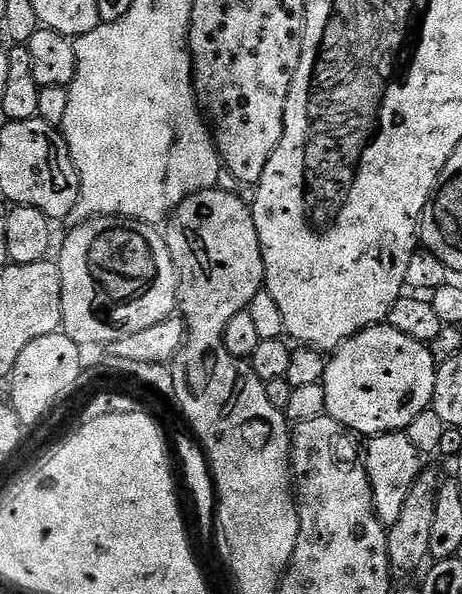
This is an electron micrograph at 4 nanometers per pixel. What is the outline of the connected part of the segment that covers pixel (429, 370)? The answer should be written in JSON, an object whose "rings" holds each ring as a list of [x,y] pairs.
{"rings":[[[388,323],[364,328],[340,344],[336,352],[328,357],[323,381],[327,394],[326,413],[361,438],[402,431],[415,414],[426,411],[432,405],[438,367],[426,345],[415,342],[415,338],[407,338],[407,334],[399,334],[399,330],[389,327]]]}

